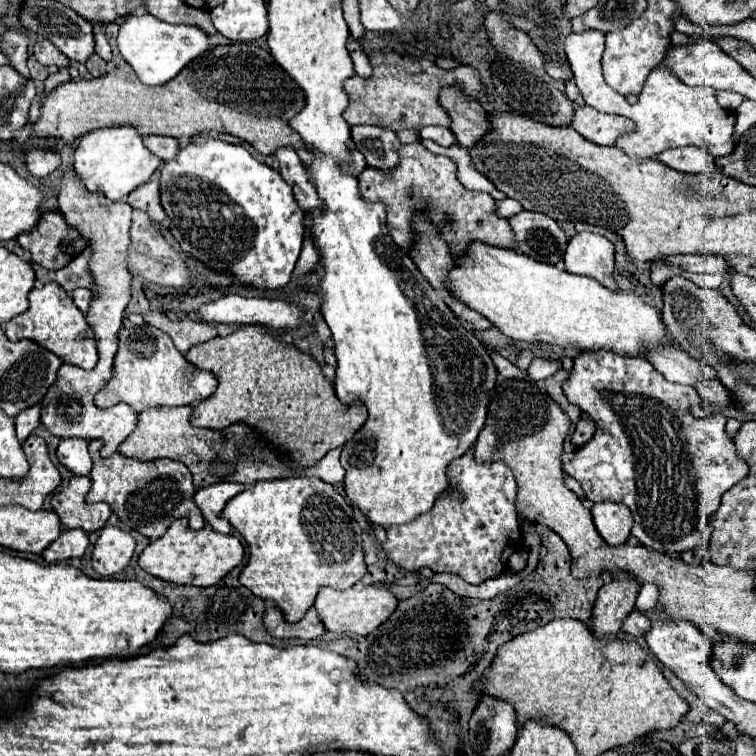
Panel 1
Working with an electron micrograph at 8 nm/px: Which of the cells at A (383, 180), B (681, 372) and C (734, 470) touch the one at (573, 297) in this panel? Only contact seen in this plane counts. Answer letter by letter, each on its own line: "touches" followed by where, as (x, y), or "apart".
A: touches (488, 244)
B: touches (659, 346)
C: touches (613, 352)

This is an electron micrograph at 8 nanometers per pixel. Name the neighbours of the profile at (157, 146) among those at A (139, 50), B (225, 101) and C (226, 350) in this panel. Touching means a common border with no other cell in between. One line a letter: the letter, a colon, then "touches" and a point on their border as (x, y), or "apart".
A: apart
B: touches (164, 135)
C: apart

